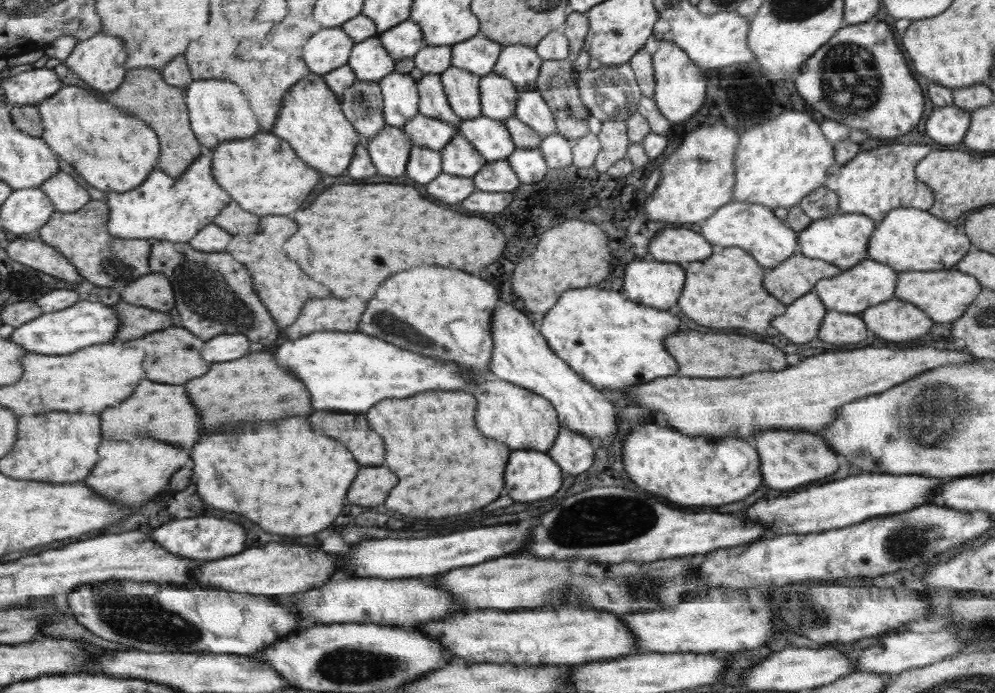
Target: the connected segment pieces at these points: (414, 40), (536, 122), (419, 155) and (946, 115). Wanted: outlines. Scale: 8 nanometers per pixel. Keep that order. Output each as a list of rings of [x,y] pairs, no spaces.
[[[408,20],[377,36],[394,58],[410,58],[426,46],[420,26],[419,23]]]
[[[536,88],[521,94],[517,106],[517,117],[542,137],[556,132],[557,126],[552,111]]]
[[[416,145],[413,147],[414,158],[409,158],[410,170],[406,170],[406,176],[420,184],[428,184],[444,172],[440,151]]]
[[[958,106],[936,110],[926,122],[926,134],[940,144],[958,144],[970,126],[970,112]]]

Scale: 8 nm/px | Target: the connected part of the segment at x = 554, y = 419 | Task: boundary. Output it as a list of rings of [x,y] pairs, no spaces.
[[[500,379],[485,381],[474,388],[478,394],[478,430],[488,438],[506,442],[511,451],[536,450],[547,452],[555,444],[561,431],[561,420],[553,403],[526,387]]]

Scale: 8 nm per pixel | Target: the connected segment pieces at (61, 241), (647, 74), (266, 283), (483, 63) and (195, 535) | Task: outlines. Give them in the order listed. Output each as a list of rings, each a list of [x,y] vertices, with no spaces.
[[[91,200],[76,212],[57,211],[39,232],[44,242],[57,247],[74,263],[82,278],[101,288],[121,289],[151,273],[149,258],[152,256],[152,241],[120,238],[110,234],[109,223],[109,202]]]
[[[652,37],[644,49],[634,54],[632,60],[627,63],[634,72],[635,79],[639,84],[639,89],[644,97],[653,98],[655,89],[655,76],[653,72],[653,55],[658,50],[661,40]]]
[[[266,216],[262,218],[262,230],[258,234],[234,235],[226,247],[226,252],[241,262],[253,276],[253,286],[258,286],[258,294],[262,294],[262,302],[270,306],[270,314],[278,318],[278,326],[287,328],[297,320],[304,302],[314,298],[328,298],[330,290],[320,282],[314,282],[304,274],[304,270],[290,258],[284,250],[284,242],[298,230],[298,224],[288,216]]]
[[[478,34],[478,38],[469,38],[451,47],[451,63],[455,67],[485,76],[492,73],[504,46]]]
[[[200,516],[200,530],[198,530],[198,518],[184,518],[184,520],[162,524],[160,528],[152,530],[152,538],[160,546],[166,546],[166,550],[170,550],[172,554],[194,558],[194,560],[218,560],[218,558],[242,552],[246,542],[246,532],[236,522],[220,520],[214,516]]]

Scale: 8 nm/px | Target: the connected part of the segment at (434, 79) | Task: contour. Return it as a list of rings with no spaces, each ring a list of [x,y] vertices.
[[[425,74],[418,81],[418,90],[421,93],[421,113],[430,118],[458,126],[462,119],[451,109],[446,96],[440,74]]]

